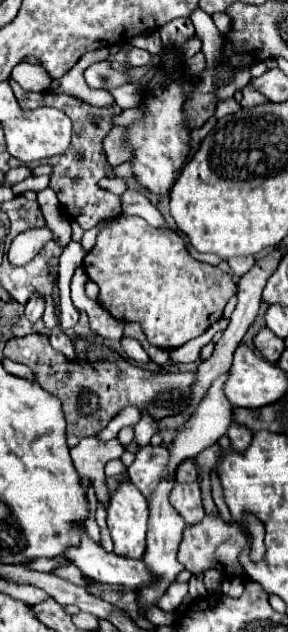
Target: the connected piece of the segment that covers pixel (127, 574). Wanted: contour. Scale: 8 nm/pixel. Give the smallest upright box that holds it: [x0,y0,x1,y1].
[66,532,154,590]

